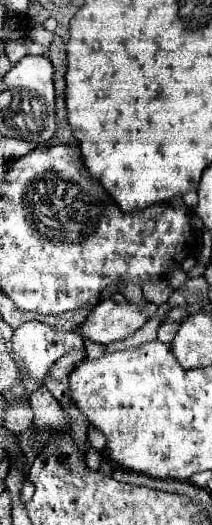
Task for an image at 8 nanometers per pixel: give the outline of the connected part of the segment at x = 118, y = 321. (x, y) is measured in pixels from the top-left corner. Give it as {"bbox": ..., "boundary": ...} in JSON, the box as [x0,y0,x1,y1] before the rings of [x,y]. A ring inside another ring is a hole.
{"bbox":[79,299,147,345],"boundary":[[[111,299],[99,301],[87,317],[87,323],[79,327],[79,333],[95,343],[107,345],[113,341],[123,341],[141,329],[147,323],[147,315],[143,313],[141,305],[131,301],[115,303]]]}

